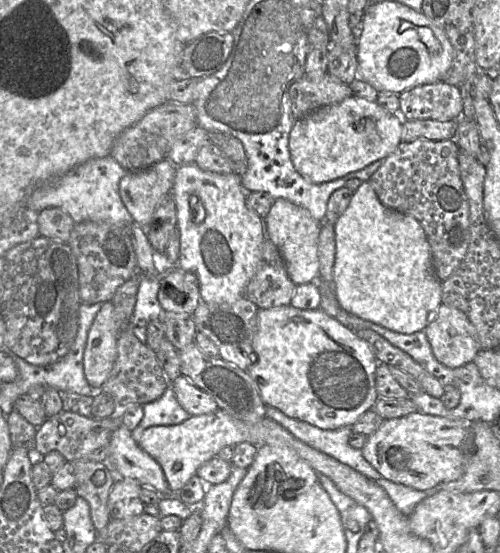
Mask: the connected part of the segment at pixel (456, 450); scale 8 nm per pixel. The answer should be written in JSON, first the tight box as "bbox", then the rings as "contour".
{"bbox":[361,411,471,491],"contour":[[[420,411],[399,418],[384,419],[378,430],[368,436],[361,450],[383,478],[416,490],[431,491],[439,484],[455,481],[464,474],[463,445],[471,422]]]}

